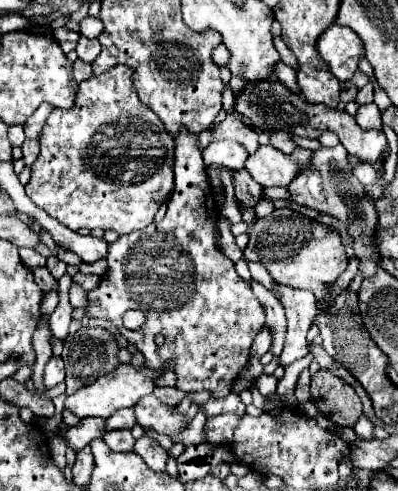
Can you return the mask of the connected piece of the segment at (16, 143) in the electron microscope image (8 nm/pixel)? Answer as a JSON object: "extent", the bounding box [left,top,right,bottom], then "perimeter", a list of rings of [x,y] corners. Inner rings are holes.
{"extent":[9,125,25,147],"perimeter":[[[11,125],[9,127],[9,141],[13,147],[21,147],[25,141],[25,131],[23,125]]]}

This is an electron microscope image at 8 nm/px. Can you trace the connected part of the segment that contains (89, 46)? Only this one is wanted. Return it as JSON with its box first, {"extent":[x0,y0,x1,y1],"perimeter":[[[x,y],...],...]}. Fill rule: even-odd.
{"extent":[75,35,101,63],"perimeter":[[[81,35],[81,39],[79,39],[75,51],[77,51],[77,55],[79,55],[81,61],[85,61],[85,63],[93,63],[95,57],[99,55],[99,51],[101,51],[101,45],[99,45],[97,39],[89,39],[89,37]]]}

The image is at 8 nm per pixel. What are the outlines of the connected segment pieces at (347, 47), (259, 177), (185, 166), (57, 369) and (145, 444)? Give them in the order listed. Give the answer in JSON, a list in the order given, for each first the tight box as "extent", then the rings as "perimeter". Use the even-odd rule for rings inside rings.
[{"extent":[317,23,365,81],"perimeter":[[[337,23],[319,37],[317,51],[339,81],[349,81],[359,61],[365,57],[363,41],[359,41],[359,35]]]},{"extent":[245,145,313,187],"perimeter":[[[261,145],[253,155],[249,155],[245,169],[263,187],[287,187],[303,169],[311,165],[311,155],[313,151],[303,147],[285,155],[273,145]]]},{"extent":[85,129,265,397],"perimeter":[[[179,129],[177,137],[177,151],[175,151],[175,189],[167,205],[167,215],[161,223],[155,225],[151,237],[133,237],[121,235],[115,243],[111,243],[111,251],[107,255],[109,271],[101,279],[101,285],[87,293],[89,307],[85,313],[89,317],[105,317],[111,319],[121,335],[131,341],[143,355],[145,365],[161,367],[171,363],[171,369],[177,375],[177,387],[195,393],[209,389],[215,397],[229,395],[229,387],[239,371],[249,363],[249,347],[255,335],[265,325],[265,313],[251,293],[249,285],[237,275],[235,265],[227,259],[215,239],[217,229],[217,207],[211,193],[207,167],[201,157],[197,135],[189,129]],[[129,309],[141,309],[147,313],[147,323],[139,331],[129,331],[123,327],[123,313]],[[155,335],[163,335],[163,343],[155,343]]]},{"extent":[45,357,65,387],"perimeter":[[[51,357],[51,361],[45,367],[45,385],[53,387],[65,379],[65,369],[63,369],[63,359],[61,357]]]},{"extent":[135,435,167,471],"perimeter":[[[143,435],[141,439],[135,441],[135,453],[139,453],[143,457],[143,461],[155,469],[155,471],[165,471],[165,461],[167,461],[167,453],[165,449],[149,435]]]}]

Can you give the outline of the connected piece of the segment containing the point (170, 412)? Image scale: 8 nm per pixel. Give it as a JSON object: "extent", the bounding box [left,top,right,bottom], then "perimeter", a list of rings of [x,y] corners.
{"extent":[133,395,187,437],"perimeter":[[[155,395],[143,397],[143,401],[139,401],[139,405],[135,405],[133,409],[137,423],[151,431],[173,437],[187,427],[185,415],[181,415],[175,407],[169,407],[163,401],[159,401]]]}

